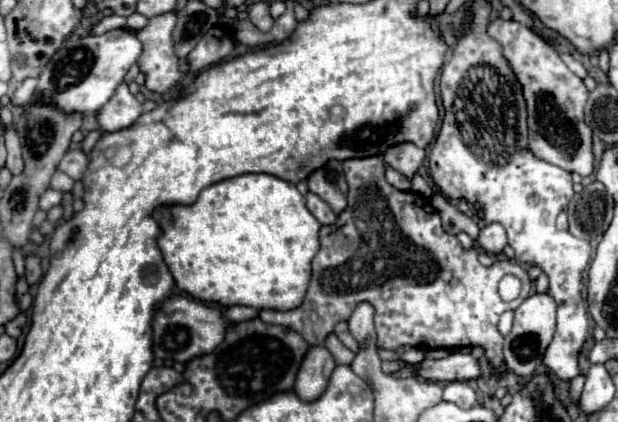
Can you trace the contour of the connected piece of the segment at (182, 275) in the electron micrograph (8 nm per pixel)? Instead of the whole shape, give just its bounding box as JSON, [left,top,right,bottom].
[154,174,320,310]

